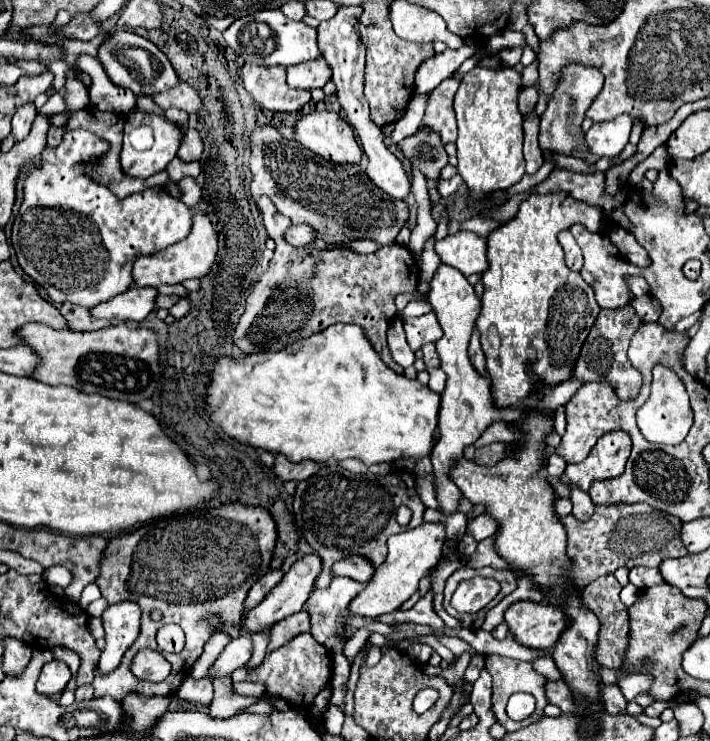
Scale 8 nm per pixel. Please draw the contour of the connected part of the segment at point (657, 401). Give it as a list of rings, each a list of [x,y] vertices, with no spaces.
[[[656,366],[652,374],[654,380],[650,388],[650,398],[642,404],[642,408],[636,414],[638,428],[642,430],[642,436],[654,444],[680,444],[692,426],[692,408],[688,402],[686,388],[682,380],[664,366]]]

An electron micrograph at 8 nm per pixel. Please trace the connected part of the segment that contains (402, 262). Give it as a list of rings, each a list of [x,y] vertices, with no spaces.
[[[268,196],[254,198],[260,218],[268,236],[276,242],[270,268],[254,284],[246,298],[246,308],[238,320],[232,340],[244,352],[278,352],[286,348],[294,336],[308,338],[336,322],[352,322],[364,328],[366,338],[372,342],[380,358],[394,372],[402,374],[404,368],[392,360],[386,344],[386,330],[396,316],[394,298],[400,292],[414,292],[418,282],[418,264],[412,252],[404,246],[384,246],[372,254],[354,254],[342,250],[318,250],[312,246],[294,248],[286,244],[284,230],[290,220],[282,216]]]

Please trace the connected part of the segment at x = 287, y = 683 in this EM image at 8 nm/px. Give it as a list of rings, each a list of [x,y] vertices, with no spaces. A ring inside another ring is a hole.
[[[300,634],[292,638],[288,644],[268,654],[264,662],[256,668],[246,670],[246,666],[242,666],[232,672],[234,682],[246,682],[246,680],[264,682],[268,686],[268,694],[288,700],[292,708],[306,712],[306,716],[310,716],[312,720],[320,718],[330,702],[330,690],[332,690],[330,678],[332,678],[332,656],[310,634]]]

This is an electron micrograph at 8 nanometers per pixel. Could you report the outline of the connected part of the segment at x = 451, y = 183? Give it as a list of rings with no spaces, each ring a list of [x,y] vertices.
[[[454,174],[452,178],[448,178],[448,180],[442,180],[442,182],[438,182],[438,190],[440,190],[440,196],[452,196],[460,186],[464,184],[464,180],[458,176],[458,174]]]

